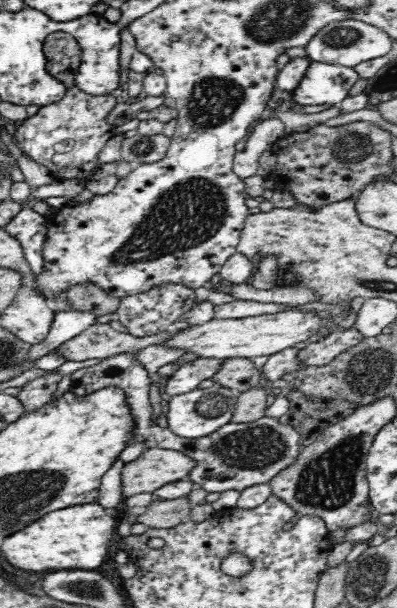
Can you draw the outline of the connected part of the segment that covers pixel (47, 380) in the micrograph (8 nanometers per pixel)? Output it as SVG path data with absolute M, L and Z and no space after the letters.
M51 374L24 385L16 396L24 412L35 412L43 408L62 378L63 376L59 374Z

